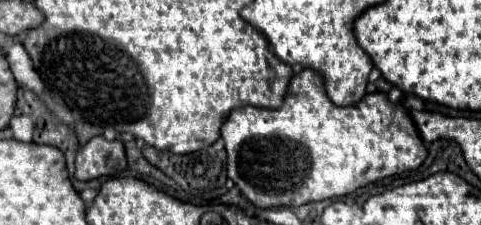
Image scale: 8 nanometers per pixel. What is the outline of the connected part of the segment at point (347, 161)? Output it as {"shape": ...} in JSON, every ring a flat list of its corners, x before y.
{"shape":[[302,69,290,79,288,93,282,107,258,109,242,107,234,109,222,125,222,139,228,153,226,173,238,185,238,189,256,207,298,207,310,201,342,197,368,183,412,171,426,159,426,147,408,119,408,111,402,103,390,103,386,93,370,93,350,107,336,107,324,93,324,83,314,71]]}

